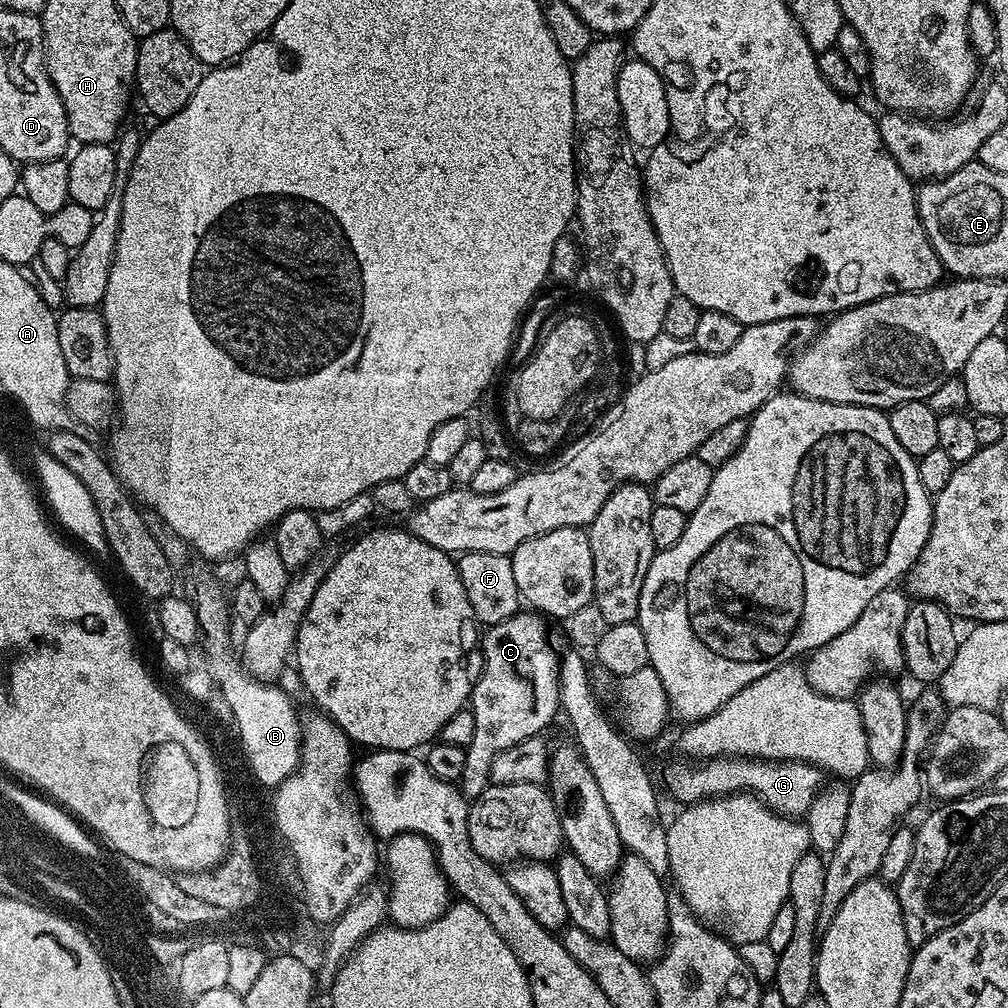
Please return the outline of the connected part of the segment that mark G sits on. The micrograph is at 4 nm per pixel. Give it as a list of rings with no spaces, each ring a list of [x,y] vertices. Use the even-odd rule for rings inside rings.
[[[721,756],[719,760],[705,760],[693,763],[691,768],[683,759],[676,760],[664,768],[664,788],[680,803],[680,806],[698,804],[705,798],[719,798],[721,796],[734,796],[737,794],[751,794],[757,800],[780,816],[800,818],[808,813],[814,798],[822,787],[821,769],[812,764],[803,764],[801,760],[745,760],[742,756]]]

